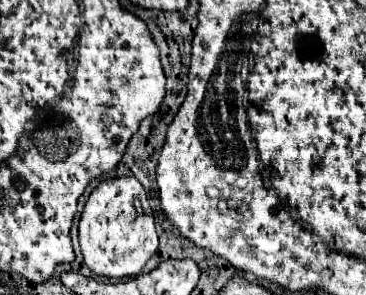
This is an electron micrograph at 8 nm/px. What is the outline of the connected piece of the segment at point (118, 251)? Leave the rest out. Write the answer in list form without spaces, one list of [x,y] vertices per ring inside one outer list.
[[[114,178],[100,182],[86,200],[78,222],[78,234],[84,262],[98,276],[136,276],[158,250],[158,236],[146,190],[136,178]]]

